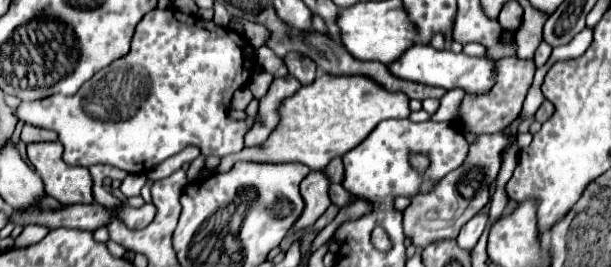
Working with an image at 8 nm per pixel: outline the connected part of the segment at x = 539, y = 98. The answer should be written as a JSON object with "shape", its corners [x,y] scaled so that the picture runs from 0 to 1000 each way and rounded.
{"shape":[[[957,101],[946,131],[933,154],[933,161],[910,176],[903,187],[902,210],[892,243],[881,255],[872,292],[871,326],[864,341],[864,363],[858,378],[858,408],[854,423],[845,438],[845,453],[838,453],[838,468],[825,476],[815,498],[805,506],[782,506],[779,528],[769,536],[769,566],[766,588],[759,596],[759,618],[753,618],[753,633],[743,633],[740,648],[733,648],[730,663],[723,663],[710,708],[700,730],[681,730],[674,738],[674,760],[658,790],[658,843],[661,843],[661,873],[664,888],[674,903],[674,918],[691,940],[697,918],[704,918],[707,903],[727,903],[727,895],[746,895],[753,858],[763,843],[763,828],[769,828],[799,753],[802,753],[802,685],[815,663],[815,640],[822,625],[822,581],[835,543],[831,506],[845,513],[848,506],[848,468],[871,438],[877,423],[877,408],[884,401],[884,386],[890,378],[885,322],[890,288],[900,251],[917,225],[948,213],[966,172],[971,150],[971,109]]]}

